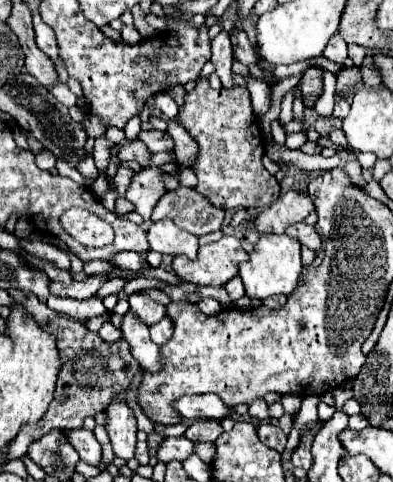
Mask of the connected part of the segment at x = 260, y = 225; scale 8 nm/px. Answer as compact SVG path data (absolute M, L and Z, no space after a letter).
M288 191L256 217L256 229L260 233L284 233L286 227L304 221L312 211L314 203L308 193Z

